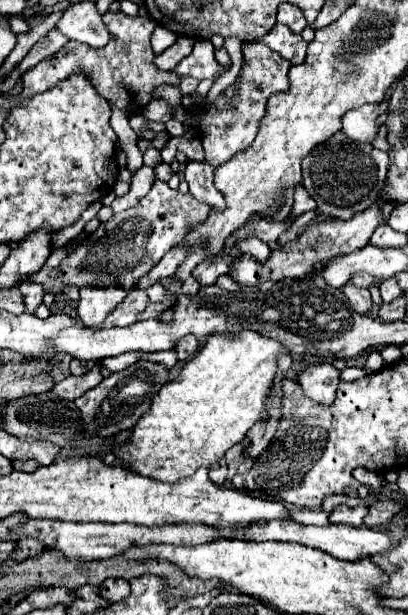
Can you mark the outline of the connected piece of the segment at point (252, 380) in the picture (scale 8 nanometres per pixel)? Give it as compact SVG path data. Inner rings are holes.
M255 332L209 336L205 346L187 360L181 374L157 392L145 416L133 426L129 440L115 448L115 456L135 472L151 474L151 478L169 484L205 466L213 484L223 486L227 478L225 452L239 444L249 428L261 420L279 352L285 352L279 342Z

